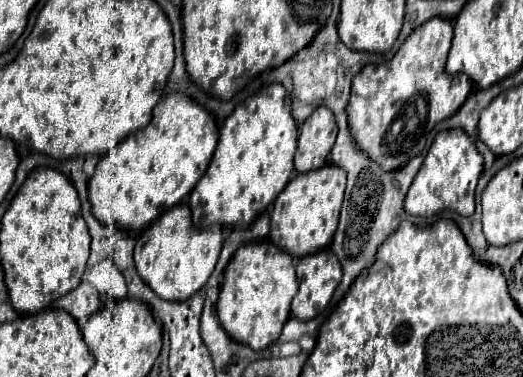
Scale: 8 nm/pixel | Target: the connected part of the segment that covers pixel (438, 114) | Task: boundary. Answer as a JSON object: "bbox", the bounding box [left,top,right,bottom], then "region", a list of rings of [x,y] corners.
{"bbox":[347,17,471,169],"region":[[[433,17],[425,21],[419,29],[415,29],[405,43],[399,47],[395,57],[383,65],[365,65],[359,75],[353,79],[351,85],[351,99],[347,103],[347,115],[349,115],[349,127],[357,141],[357,145],[369,153],[373,161],[383,165],[383,169],[399,169],[409,159],[419,155],[425,147],[427,133],[443,119],[451,117],[459,105],[467,99],[471,91],[469,77],[451,77],[445,71],[447,53],[451,49],[453,39],[453,25],[449,19]]]}

